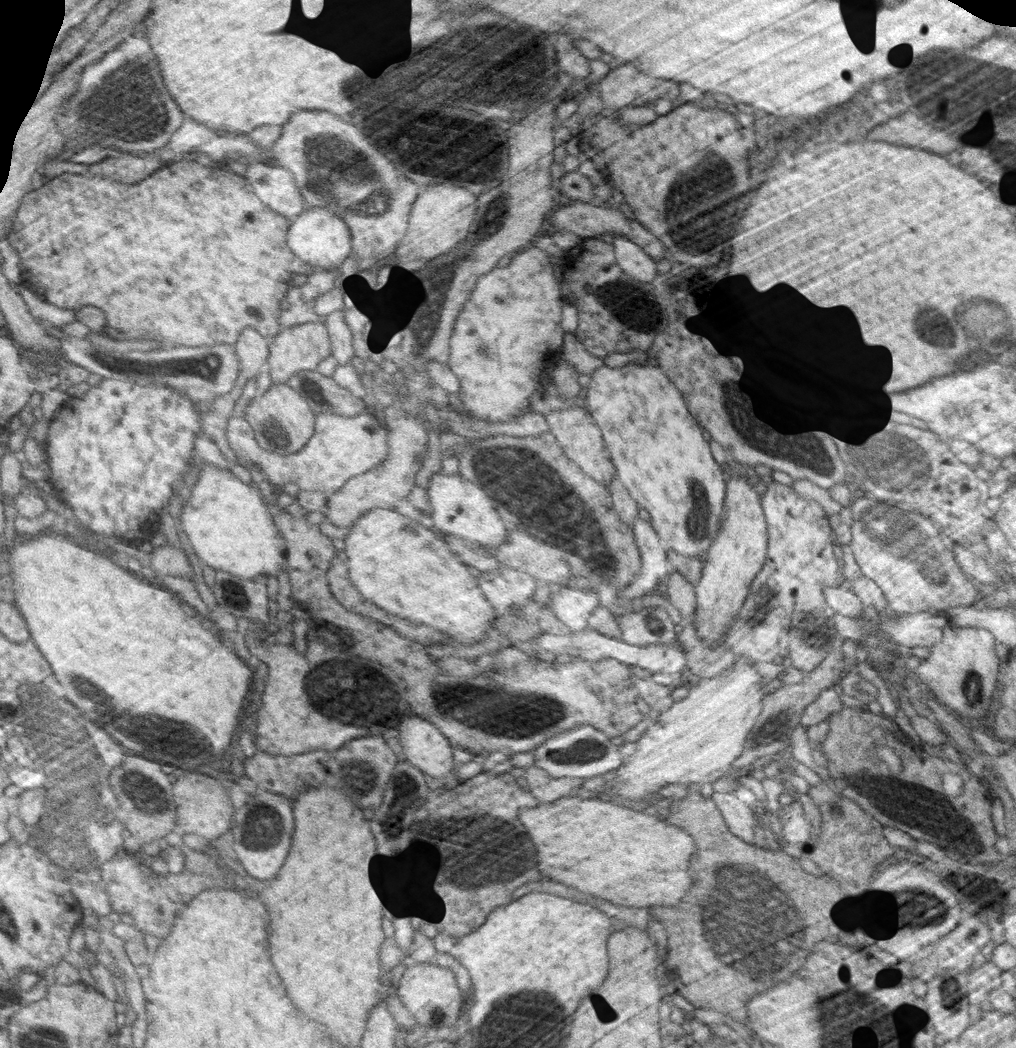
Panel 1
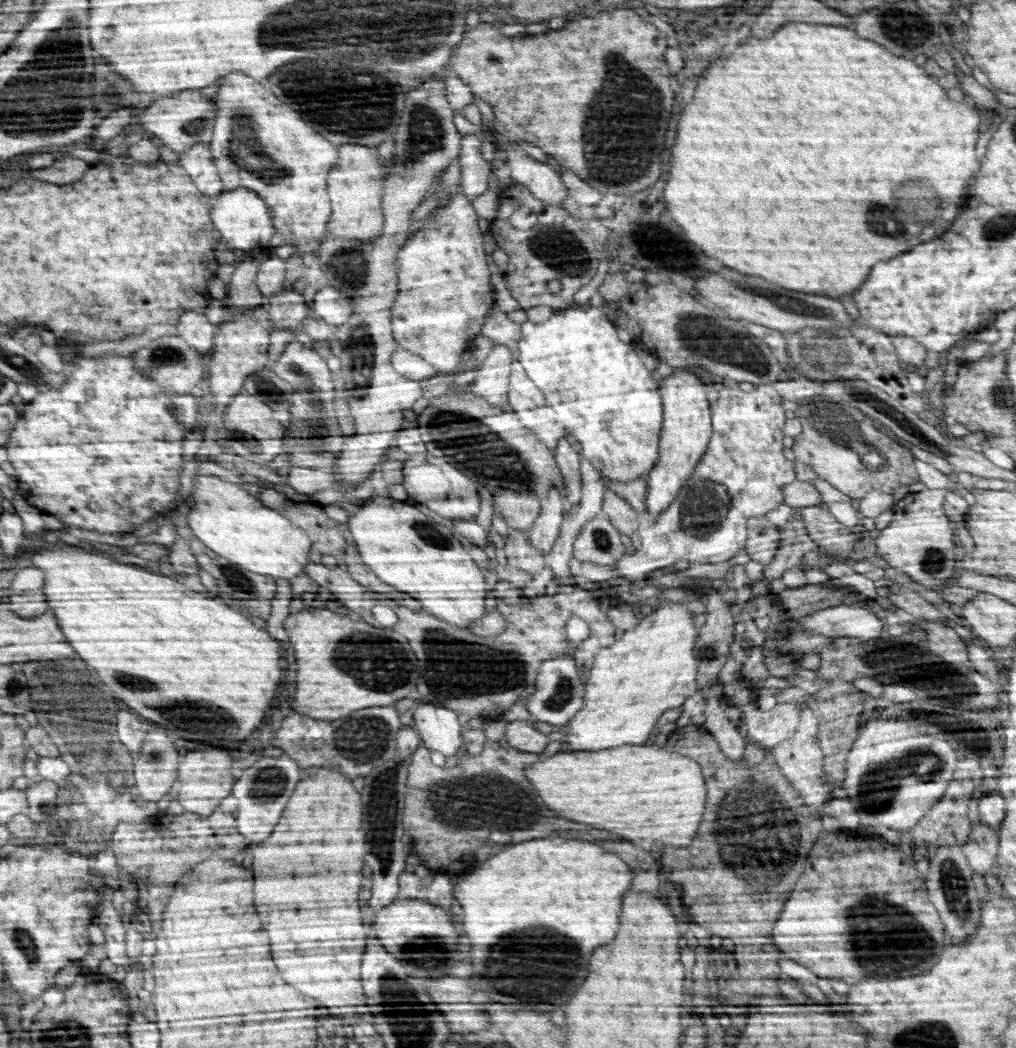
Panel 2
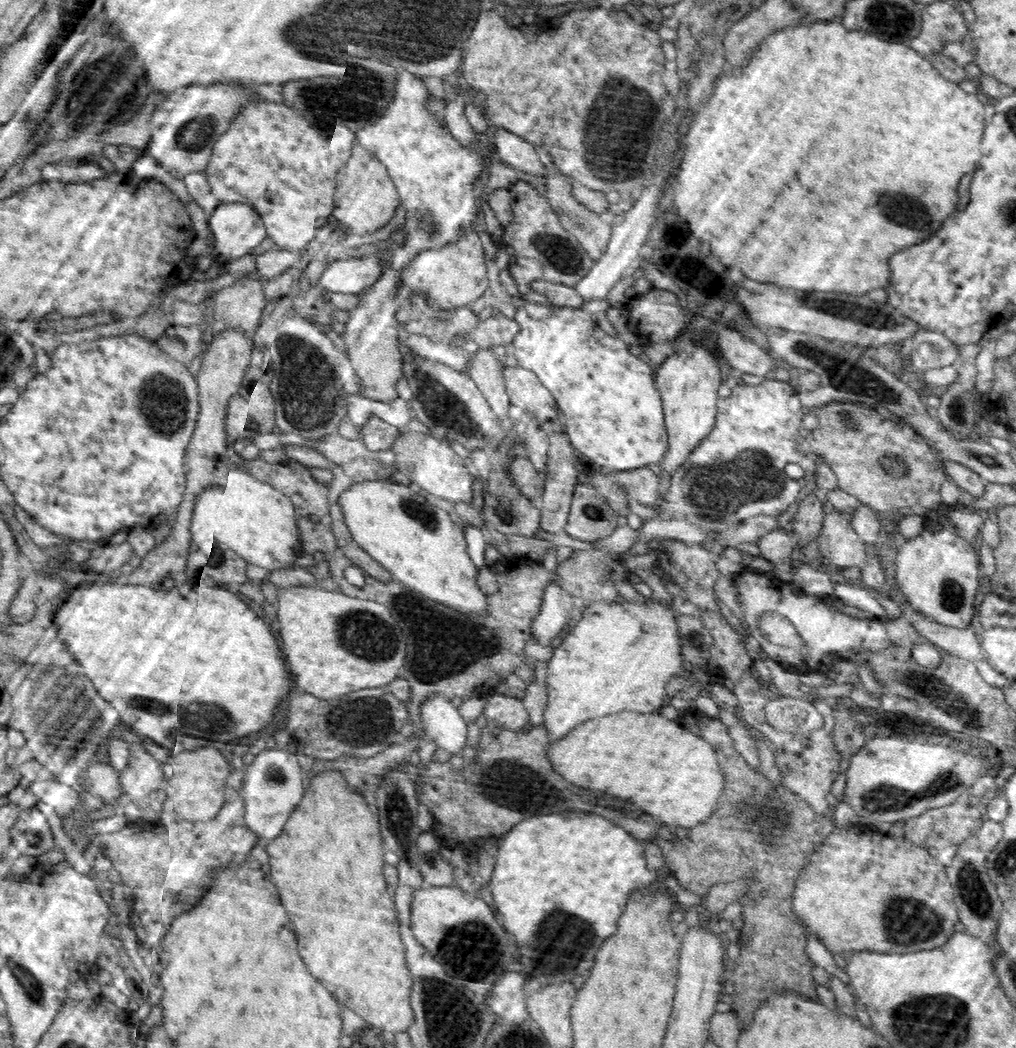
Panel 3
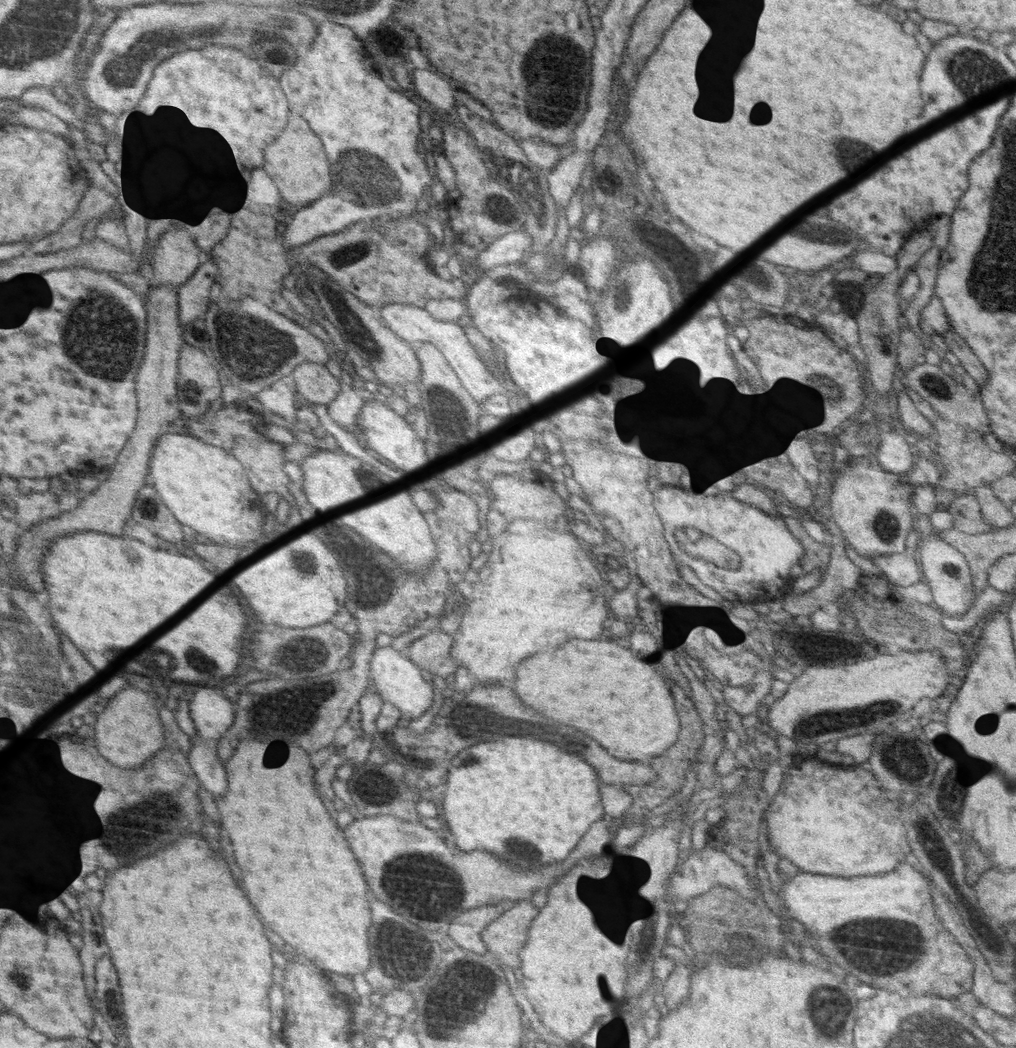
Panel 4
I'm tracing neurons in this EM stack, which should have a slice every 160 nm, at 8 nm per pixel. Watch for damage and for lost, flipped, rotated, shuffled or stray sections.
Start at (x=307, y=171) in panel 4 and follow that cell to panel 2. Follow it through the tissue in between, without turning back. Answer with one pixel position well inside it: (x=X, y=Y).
(x=356, y=186)

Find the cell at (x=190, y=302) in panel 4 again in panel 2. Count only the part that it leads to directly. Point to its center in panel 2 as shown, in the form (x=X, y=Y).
(x=289, y=309)

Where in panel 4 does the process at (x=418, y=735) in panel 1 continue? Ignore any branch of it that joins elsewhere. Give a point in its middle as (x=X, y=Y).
(x=394, y=675)

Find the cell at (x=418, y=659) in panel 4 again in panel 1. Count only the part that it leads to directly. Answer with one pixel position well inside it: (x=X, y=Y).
(x=550, y=788)

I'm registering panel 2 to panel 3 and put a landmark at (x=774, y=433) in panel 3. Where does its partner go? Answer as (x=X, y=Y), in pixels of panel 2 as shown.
(x=765, y=435)

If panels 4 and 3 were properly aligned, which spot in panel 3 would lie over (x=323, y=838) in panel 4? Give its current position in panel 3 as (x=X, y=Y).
(x=380, y=901)

